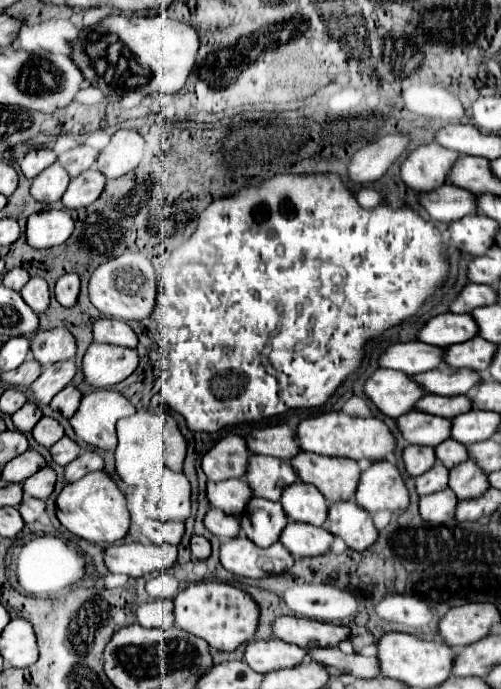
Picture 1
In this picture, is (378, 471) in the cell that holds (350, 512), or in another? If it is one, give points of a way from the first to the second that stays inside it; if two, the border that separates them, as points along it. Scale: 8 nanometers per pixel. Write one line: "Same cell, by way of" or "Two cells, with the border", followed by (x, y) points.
Two cells, with the border (354, 499), (361, 508), (372, 514), (373, 523), (380, 530)

